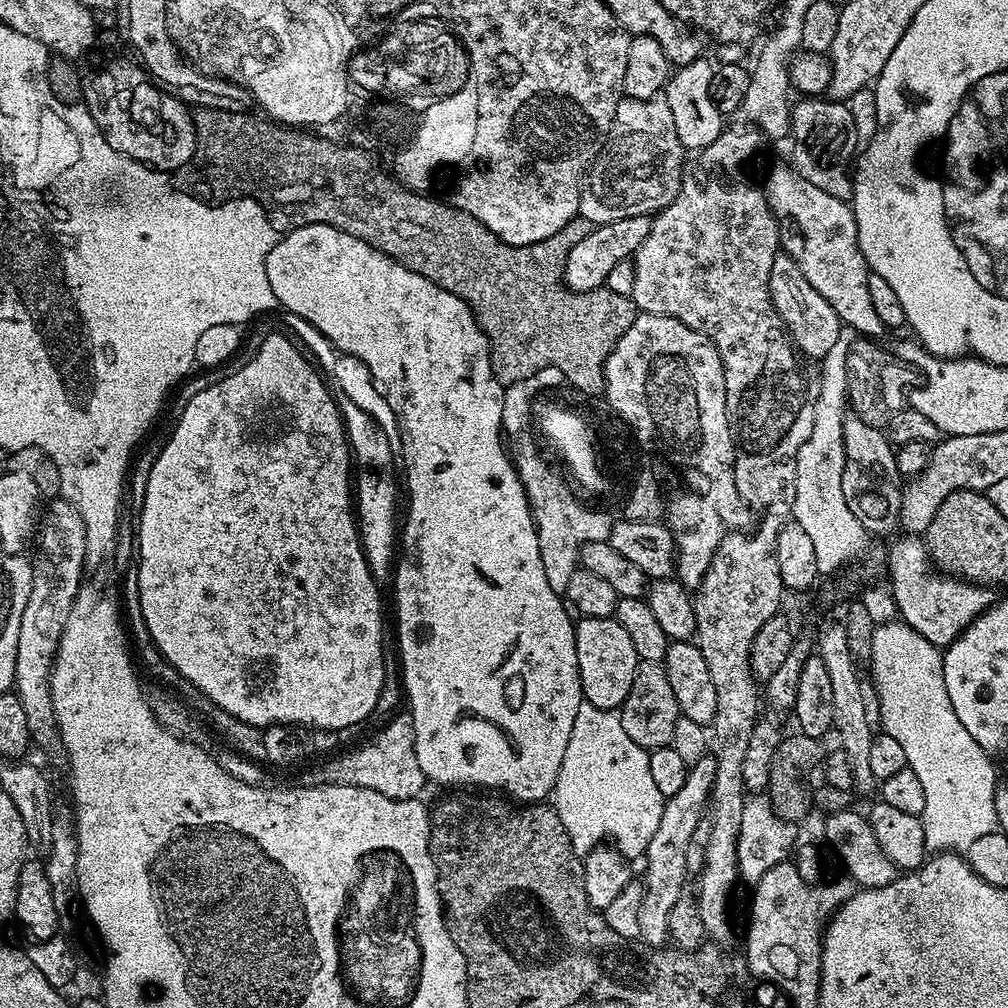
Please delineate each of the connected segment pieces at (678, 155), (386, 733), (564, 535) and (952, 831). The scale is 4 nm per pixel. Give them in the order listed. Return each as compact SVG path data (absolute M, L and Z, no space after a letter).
M664 95L651 96L649 100L621 98L616 107L614 122L602 145L602 155L595 165L596 172L589 171L580 185L578 215L595 226L614 222L618 218L652 216L661 212L666 206L670 206L670 202L674 202L678 194L686 167L684 156L686 156L686 150L680 144L678 130L674 130L674 114L670 114L670 106Z
M408 712L399 714L393 715L388 720L391 721L368 744L304 771L299 780L296 780L297 785L304 789L322 785L350 785L372 789L391 800L417 799L421 795L420 790L426 786L426 781L414 750L413 718Z
M543 368L530 378L522 378L522 382L510 384L504 388L504 405L502 406L503 439L506 441L506 451L516 467L518 478L524 487L532 517L536 523L538 534L538 550L542 552L542 570L546 570L546 582L550 582L550 590L554 594L564 596L564 582L566 577L574 574L580 558L580 548L586 542L602 542L612 533L608 528L608 520L604 516L592 516L592 512L584 512L568 492L564 492L564 484L552 476L552 472L536 460L536 435L532 430L534 421L532 404L540 385L550 384L550 380L559 380L560 371L556 368Z
M903 622L877 623L874 634L872 635L872 659L870 661L872 667L872 676L876 679L876 692L880 695L880 728L886 734L890 734L890 738L898 738L902 750L906 750L906 758L908 759L908 767L914 770L914 774L918 774L918 782L922 782L922 791L928 795L928 805L924 808L924 833L926 834L926 846L933 853L955 852L957 854L967 853L970 842L975 842L984 835L997 831L996 822L996 785L998 777L996 777L996 768L992 765L993 757L985 752L982 746L978 746L978 742L974 742L974 738L970 738L966 726L962 726L962 722L958 722L958 714L954 714L954 706L950 706L950 694L946 694L946 678L944 677L944 657L941 649L935 644L926 642L926 638L922 638L922 634L918 634L918 630L914 630L909 624Z

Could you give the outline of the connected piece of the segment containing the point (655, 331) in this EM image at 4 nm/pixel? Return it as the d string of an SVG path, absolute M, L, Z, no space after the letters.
M640 312L608 355L604 364L602 396L612 397L616 408L636 425L641 438L661 435L668 447L679 452L682 463L687 465L687 480L692 490L673 501L672 527L669 530L676 551L675 575L685 588L699 589L722 538L726 538L729 532L751 529L754 524L754 513L738 494L738 486L734 482L736 444L732 440L732 428L728 425L726 380L718 350L707 336L678 322L678 318Z

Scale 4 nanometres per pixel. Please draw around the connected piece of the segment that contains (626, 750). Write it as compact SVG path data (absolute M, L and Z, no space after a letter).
M587 702L580 704L574 718L574 730L570 730L570 742L566 742L566 754L562 758L562 766L558 770L556 785L552 787L550 797L558 818L562 818L562 826L566 826L566 834L570 834L572 849L587 854L593 848L610 842L611 847L619 850L623 856L643 857L647 853L650 838L654 838L654 830L658 830L665 799L658 786L654 786L648 752L626 735L619 711L599 708Z

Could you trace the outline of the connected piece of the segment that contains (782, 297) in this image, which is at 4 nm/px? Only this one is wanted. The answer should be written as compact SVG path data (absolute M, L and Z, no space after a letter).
M783 250L777 252L774 266L770 266L768 289L772 304L778 310L784 327L788 329L793 344L805 357L813 356L816 362L823 360L826 350L831 350L834 342L838 342L842 336L840 319L838 314L834 314L834 306L830 306L830 302L826 302L826 298L822 298L814 286L810 286L798 262L794 262L794 258L787 256Z

